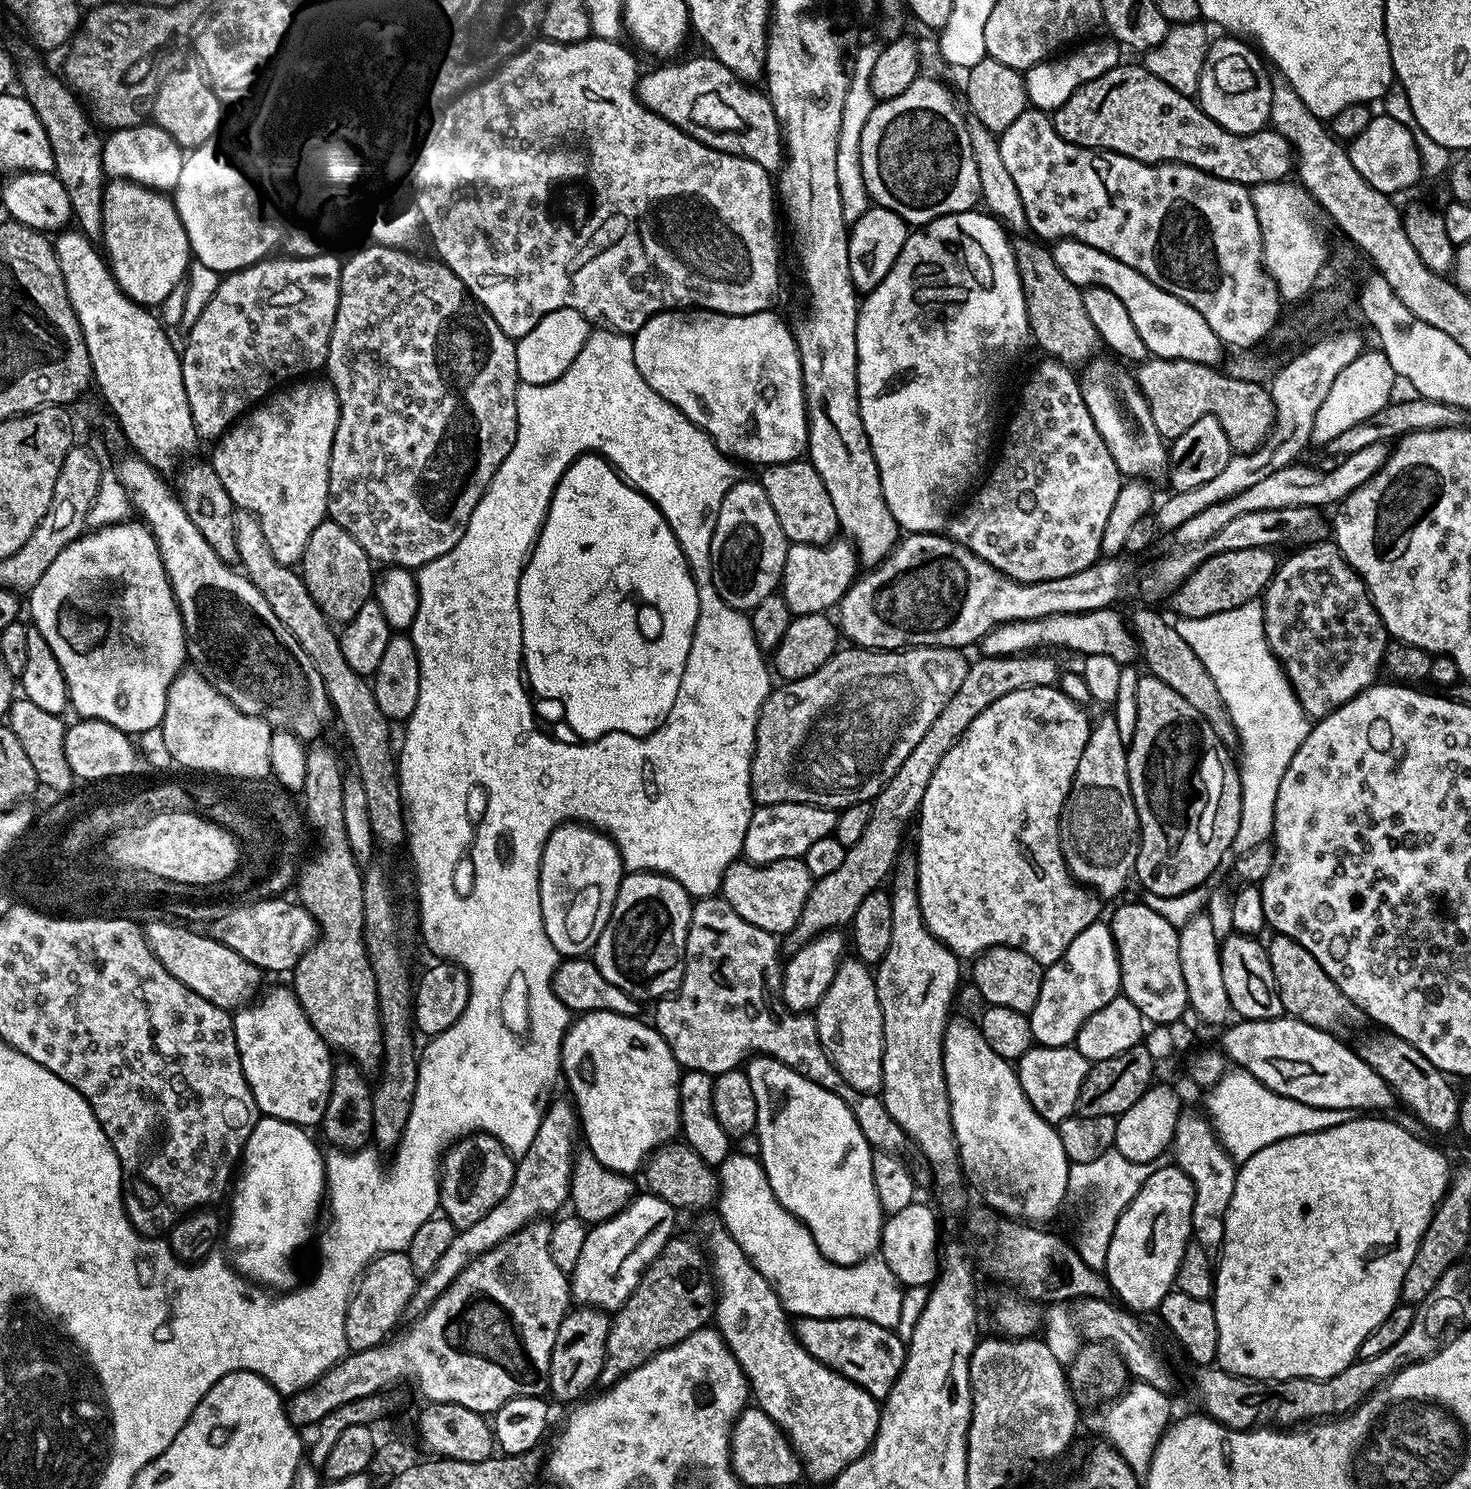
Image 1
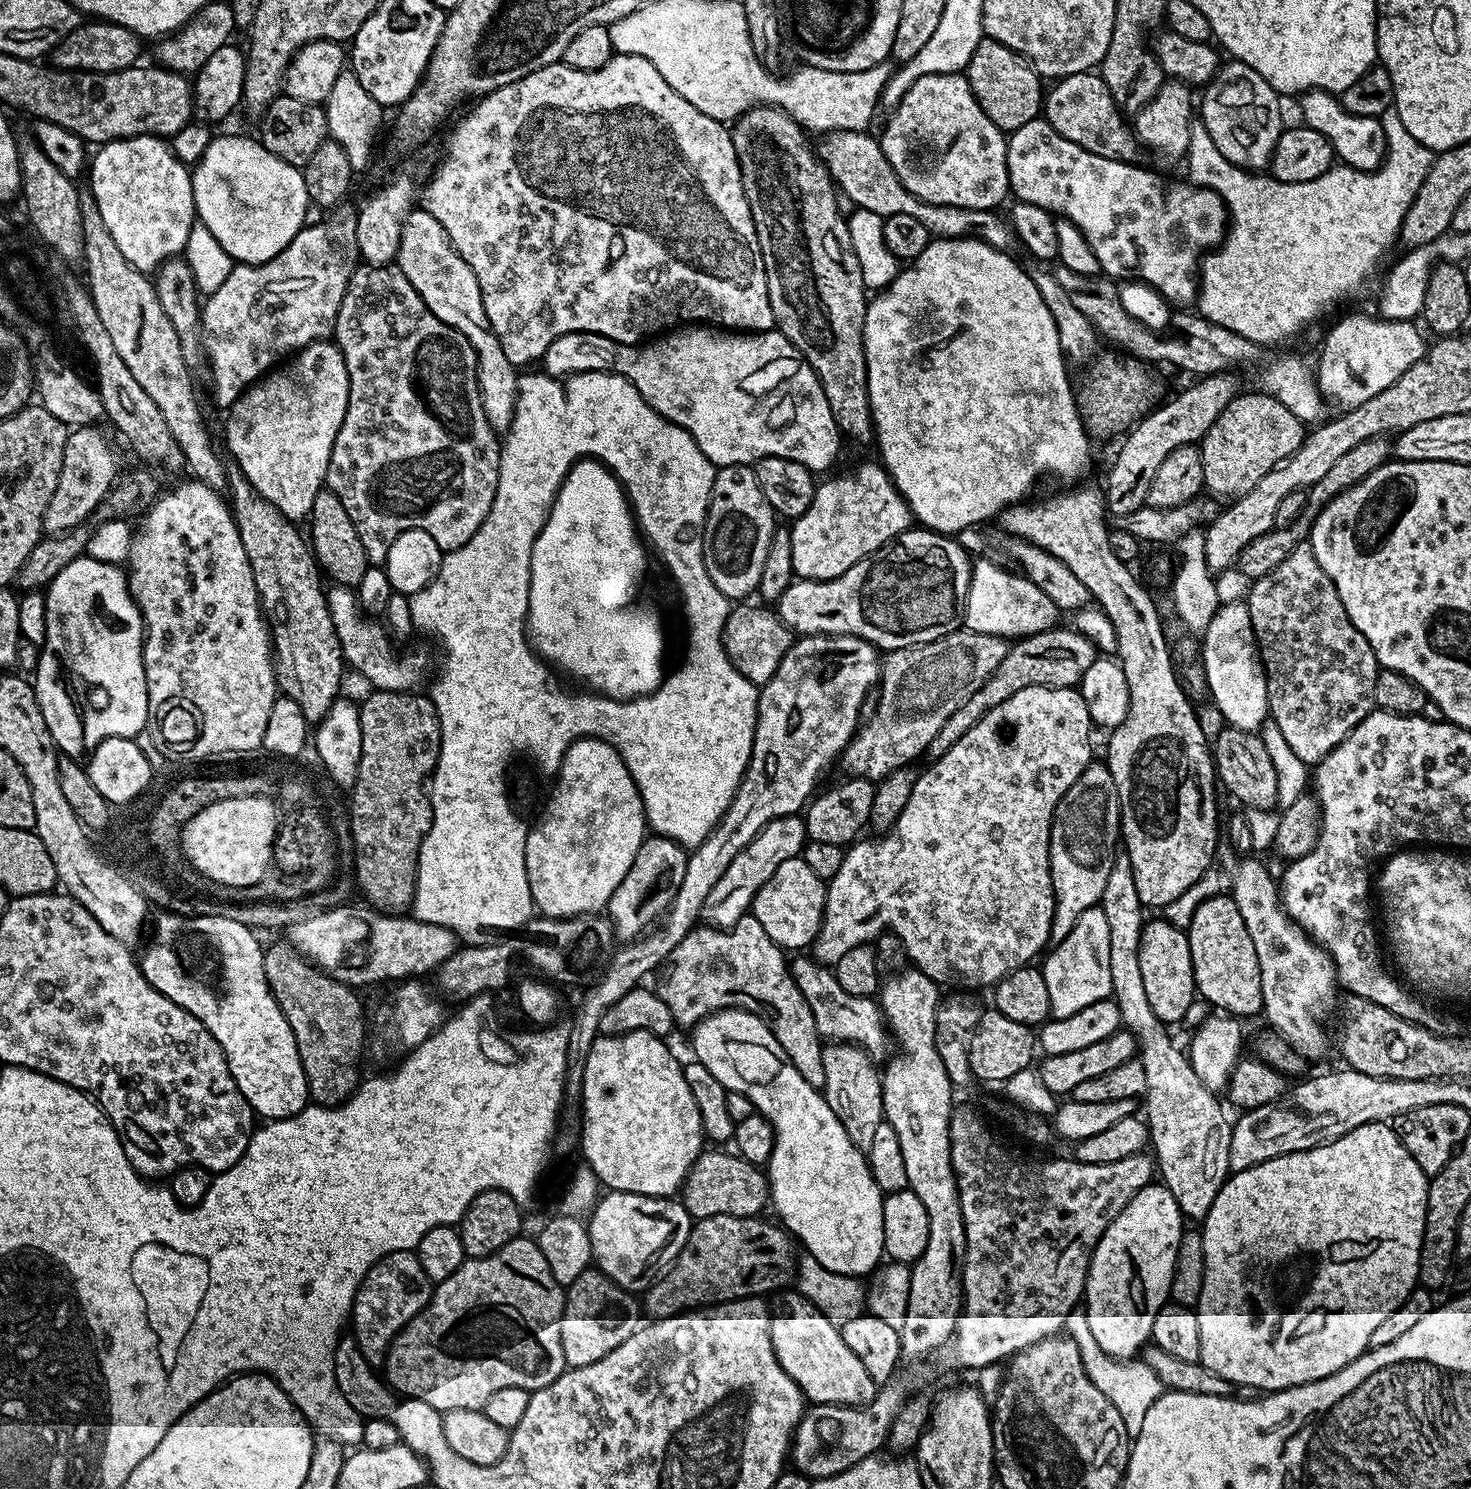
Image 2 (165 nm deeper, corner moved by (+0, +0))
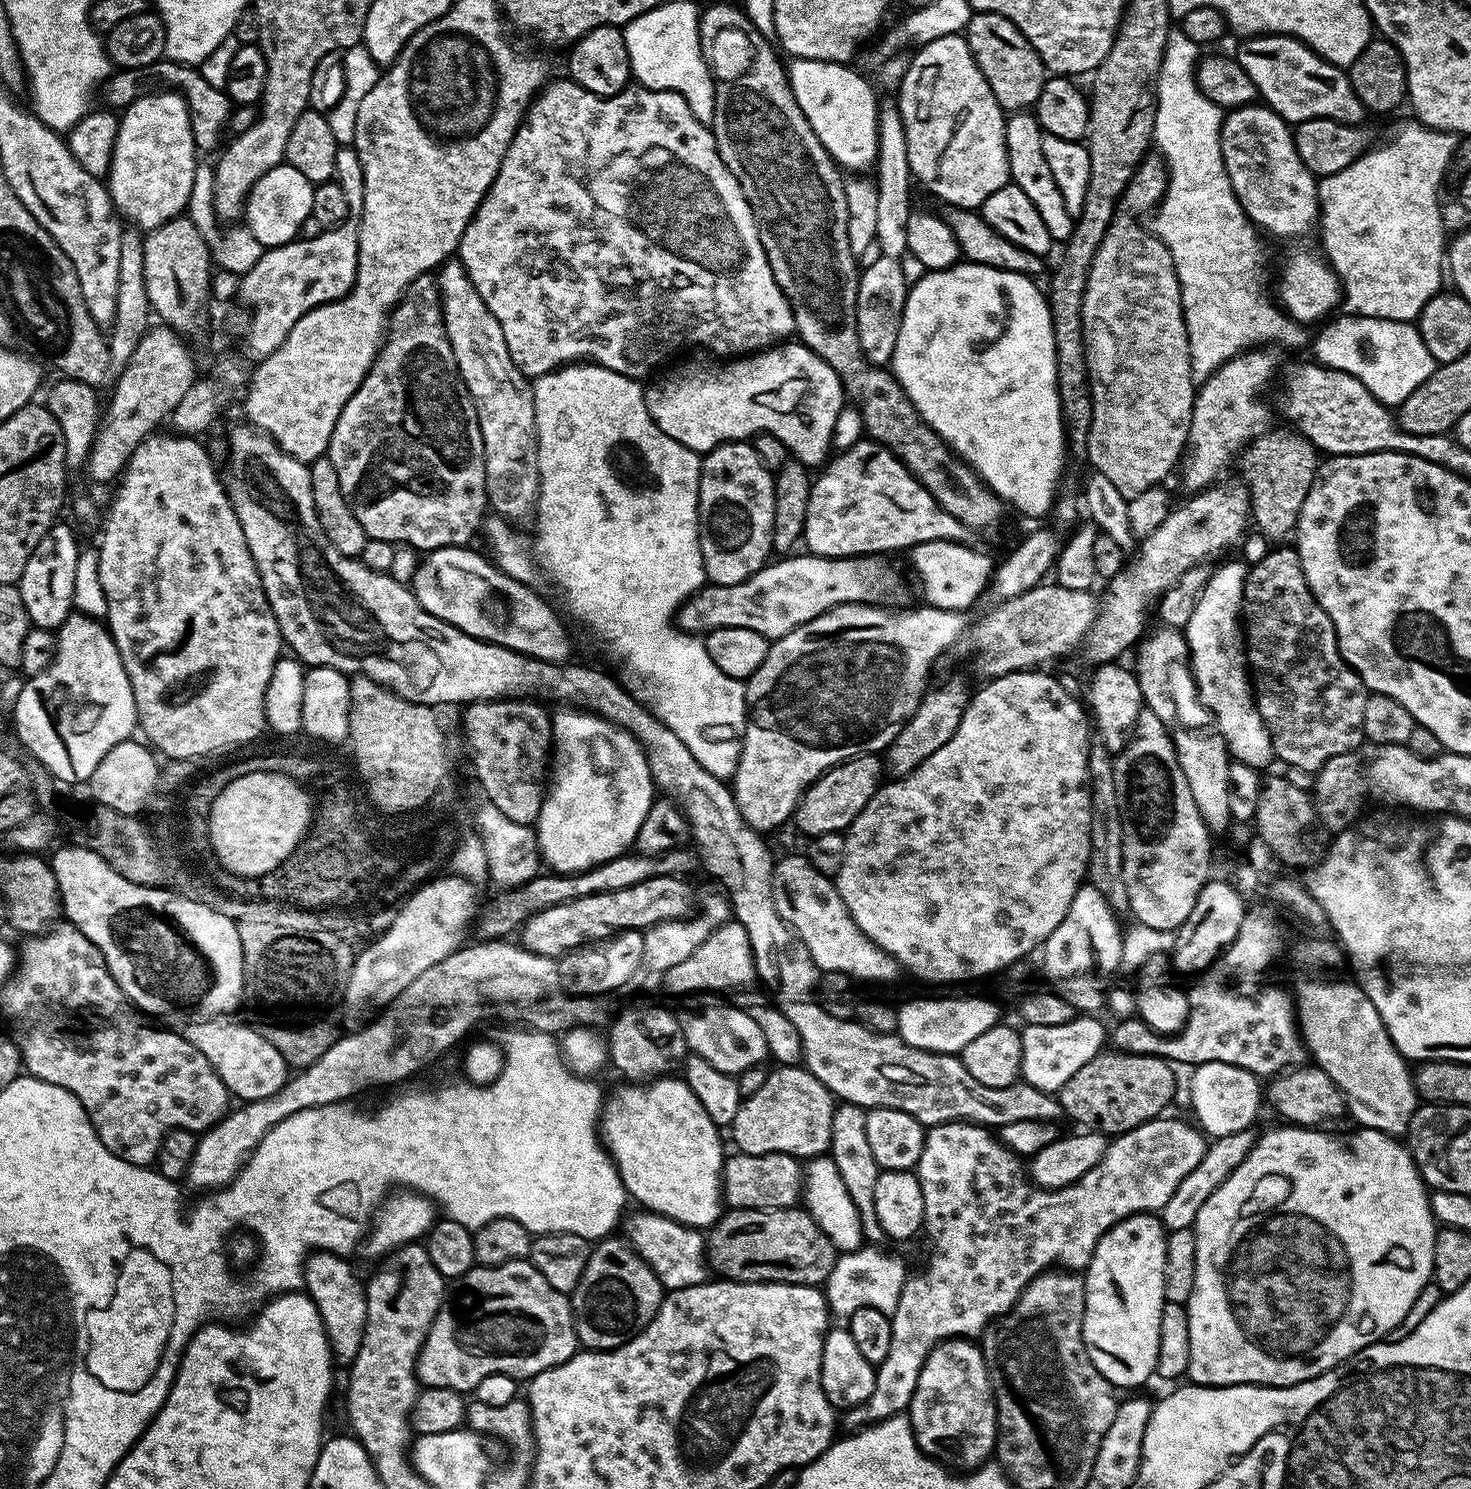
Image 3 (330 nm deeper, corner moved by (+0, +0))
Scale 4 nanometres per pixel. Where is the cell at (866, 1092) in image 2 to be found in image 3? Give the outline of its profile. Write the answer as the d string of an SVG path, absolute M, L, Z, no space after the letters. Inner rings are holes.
M843 1102L836 1104L832 1119L832 1146L830 1155L838 1166L838 1174L842 1174L842 1182L846 1184L846 1194L854 1202L860 1215L860 1224L864 1227L864 1239L868 1242L880 1242L885 1239L882 1226L874 1210L874 1182L881 1174L881 1169L874 1162L874 1154L870 1154L870 1141L866 1139L865 1109L856 1104Z

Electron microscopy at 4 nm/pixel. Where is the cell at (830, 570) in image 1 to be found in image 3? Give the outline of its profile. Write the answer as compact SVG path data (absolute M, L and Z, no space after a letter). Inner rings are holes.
M861 438L856 444L850 445L849 448L843 449L843 451L836 455L838 456L834 457L835 455L833 455L831 457L831 460L833 459L832 465L830 465L830 460L827 467L823 469L825 472L822 473L820 477L817 475L812 481L810 502L806 506L806 522L804 523L803 539L803 543L805 545L808 544L807 551L811 553L811 555L831 556L833 558L864 558L869 554L888 554L884 552L892 552L895 548L908 548L908 550L912 550L915 549L916 545L925 544L931 540L955 540L960 542L965 539L966 530L964 527L950 514L946 514L936 505L936 499L908 473L908 467L906 467L890 449L884 448L881 444L876 443L875 440Z

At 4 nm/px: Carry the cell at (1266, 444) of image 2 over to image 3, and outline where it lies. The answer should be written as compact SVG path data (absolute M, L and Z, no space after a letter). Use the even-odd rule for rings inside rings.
M1275 428L1265 431L1252 440L1238 458L1243 481L1249 489L1253 523L1272 538L1282 538L1295 529L1302 502L1320 465L1320 454L1314 445L1298 433L1288 432Z

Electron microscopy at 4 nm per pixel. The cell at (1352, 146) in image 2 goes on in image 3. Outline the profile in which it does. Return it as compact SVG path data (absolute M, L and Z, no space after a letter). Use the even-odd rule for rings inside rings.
M1250 36L1239 41L1240 49L1234 59L1250 74L1259 99L1281 116L1289 125L1304 120L1337 120L1357 126L1365 123L1366 109L1354 94L1345 69L1335 68L1300 40L1293 36Z

